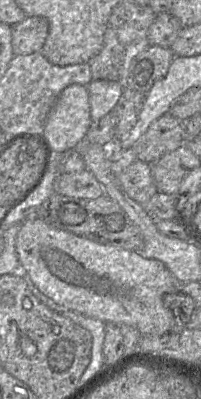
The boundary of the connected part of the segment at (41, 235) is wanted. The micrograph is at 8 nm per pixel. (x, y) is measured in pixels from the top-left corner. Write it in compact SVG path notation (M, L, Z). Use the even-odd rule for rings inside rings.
M37 216L20 224L16 252L33 284L70 310L104 323L132 326L141 335L161 336L185 327L163 303L165 294L181 292L182 282L159 260L55 228Z

